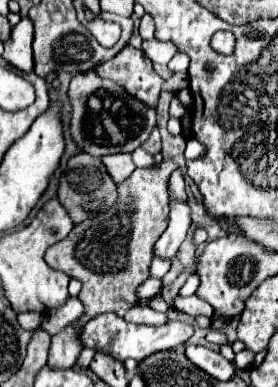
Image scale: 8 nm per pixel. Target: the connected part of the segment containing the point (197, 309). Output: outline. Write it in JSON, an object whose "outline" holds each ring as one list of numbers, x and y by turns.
{"outline":[[177,295,177,297,173,299,173,309,183,311,183,313,187,313,189,317,197,317,197,315,213,317,213,307,211,307,207,301,199,299,199,297,181,297,181,295]]}

